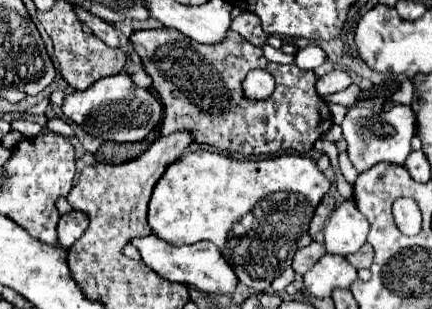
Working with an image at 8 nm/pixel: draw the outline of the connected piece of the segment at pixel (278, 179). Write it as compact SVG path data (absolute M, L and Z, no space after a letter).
M199 149L175 159L159 177L147 221L153 233L171 245L191 245L205 239L215 243L239 281L263 293L291 265L293 255L311 243L309 223L329 185L307 155L237 161L211 149Z

